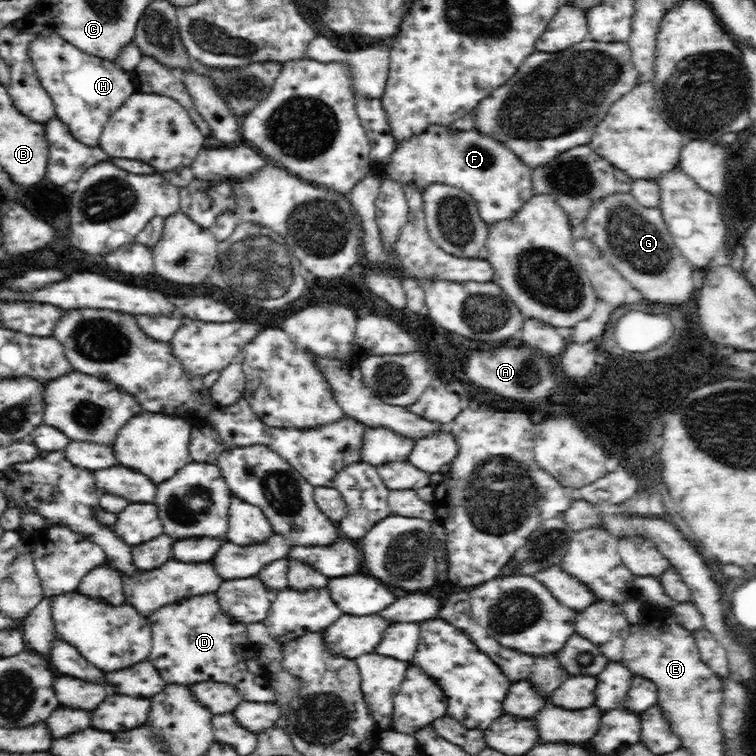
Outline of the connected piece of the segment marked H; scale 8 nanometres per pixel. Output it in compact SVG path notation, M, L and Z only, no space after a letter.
M53 32L36 35L33 39L30 60L34 60L34 72L52 99L56 119L68 127L78 143L99 147L100 135L109 118L136 91L129 72L114 62L78 50Z

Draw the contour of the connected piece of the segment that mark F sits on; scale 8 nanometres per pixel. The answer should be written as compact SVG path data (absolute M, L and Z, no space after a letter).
M431 125L424 133L402 140L396 151L389 156L384 164L375 167L374 173L380 173L380 182L384 178L396 181L401 186L414 185L420 193L424 193L434 184L442 184L460 188L473 198L480 218L488 225L512 218L532 198L533 169L522 164L518 157L506 150L502 142L494 141L492 136L482 136L478 130L464 133L450 133L444 125Z

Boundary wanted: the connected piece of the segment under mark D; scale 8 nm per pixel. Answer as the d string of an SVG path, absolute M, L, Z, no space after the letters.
M214 594L191 597L163 608L148 617L152 629L152 649L148 661L153 662L154 669L161 674L166 684L193 684L213 681L220 684L232 684L241 695L242 701L271 702L274 693L268 685L266 672L259 664L256 645L246 637L246 624L234 621L234 618L222 614L218 598Z

